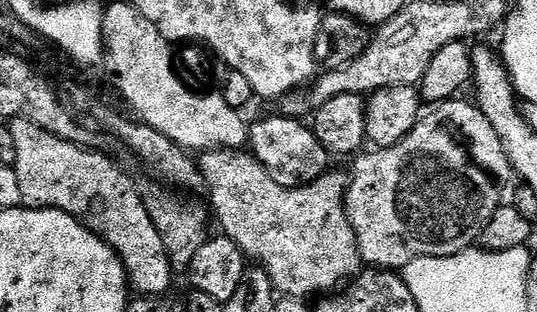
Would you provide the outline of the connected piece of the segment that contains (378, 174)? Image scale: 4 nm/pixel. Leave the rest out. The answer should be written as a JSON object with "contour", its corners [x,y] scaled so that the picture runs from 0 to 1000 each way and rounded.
{"contour":[[[864,321],[818,330],[810,346],[799,349],[804,356],[799,365],[795,356],[784,375],[782,394],[741,462],[734,462],[717,481],[706,474],[695,478],[691,484],[695,494],[685,494],[687,487],[672,490],[654,522],[657,532],[648,558],[648,612],[641,631],[641,651],[644,654],[648,702],[659,731],[659,756],[667,769],[670,824],[687,856],[702,865],[745,872],[750,869],[756,846],[764,846],[764,833],[778,833],[780,827],[834,827],[842,814],[885,792],[894,747],[901,740],[903,718],[912,705],[912,692],[920,692],[920,679],[935,654],[931,593],[937,590],[939,567],[950,558],[946,503],[935,474],[935,449],[927,449],[927,423],[920,423],[920,410],[912,410],[912,385],[905,385],[905,372],[896,359],[892,340],[877,324],[872,324],[873,330],[857,324]]]}

